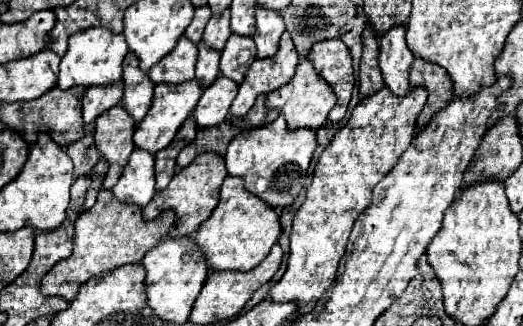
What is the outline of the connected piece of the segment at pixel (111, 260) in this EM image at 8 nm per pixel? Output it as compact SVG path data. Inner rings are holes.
M101 189L95 205L89 211L83 211L75 221L75 239L71 257L57 261L53 269L43 277L41 295L47 297L59 295L67 301L73 301L79 287L91 277L127 263L139 263L147 251L157 247L157 243L161 243L163 235L167 235L173 223L175 223L173 211L163 211L157 219L143 221L141 207L119 203L111 191Z

